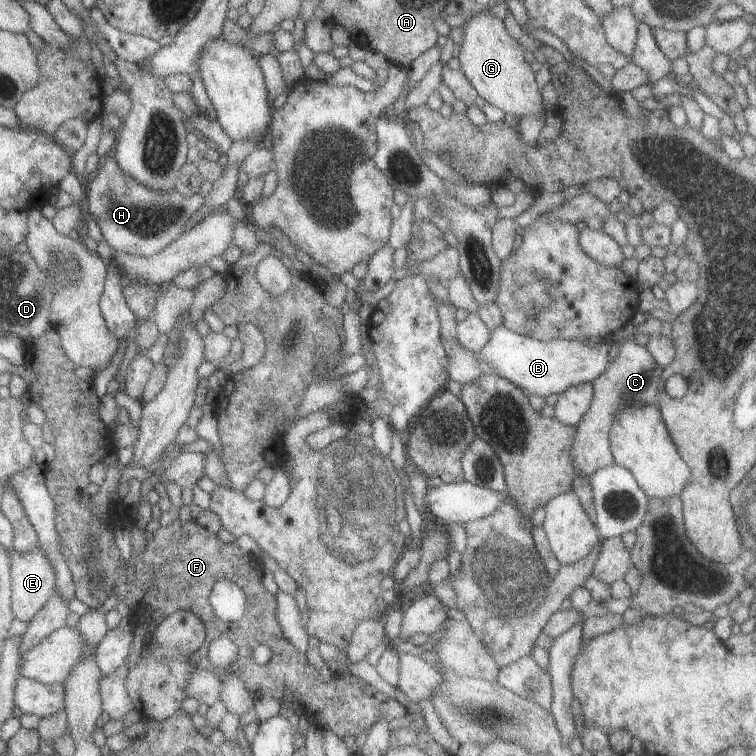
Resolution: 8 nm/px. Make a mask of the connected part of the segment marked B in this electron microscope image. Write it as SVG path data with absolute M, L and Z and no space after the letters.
M502 324L489 332L489 339L484 346L474 353L474 358L484 371L507 380L527 396L540 398L559 395L571 386L591 383L604 371L611 340L601 340L598 345L582 344L566 339L538 341L531 337L513 333Z

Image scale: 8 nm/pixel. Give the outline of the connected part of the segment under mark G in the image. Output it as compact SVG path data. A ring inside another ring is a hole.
M485 11L466 17L461 27L463 40L456 58L458 70L465 76L476 95L504 114L518 119L528 115L541 115L544 109L540 90L529 64L523 59L524 45L509 36L501 20Z

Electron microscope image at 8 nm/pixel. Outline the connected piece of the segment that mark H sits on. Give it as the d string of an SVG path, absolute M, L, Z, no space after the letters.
M113 147L104 158L100 158L96 170L87 181L87 190L84 193L87 200L86 217L97 223L102 240L109 245L113 253L120 251L135 257L151 257L185 232L188 219L201 207L204 198L198 193L184 196L173 190L157 191L137 183L117 167L112 151Z

